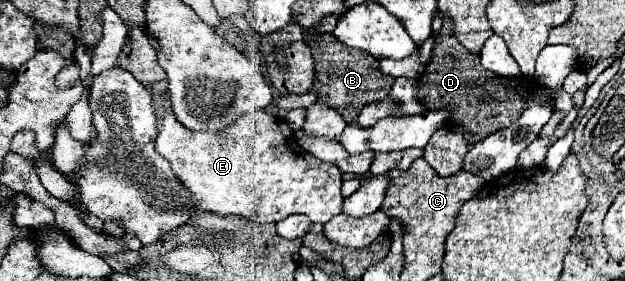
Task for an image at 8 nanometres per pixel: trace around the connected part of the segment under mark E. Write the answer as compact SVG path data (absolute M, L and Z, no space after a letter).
M167 109L155 149L171 163L203 211L239 215L255 223L277 223L293 213L307 215L313 223L327 223L343 211L339 167L299 147L289 125L265 111L241 115L219 133L197 133L181 125Z

